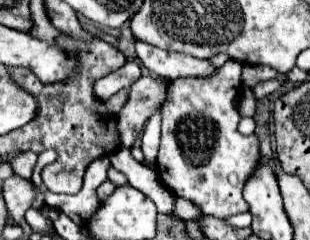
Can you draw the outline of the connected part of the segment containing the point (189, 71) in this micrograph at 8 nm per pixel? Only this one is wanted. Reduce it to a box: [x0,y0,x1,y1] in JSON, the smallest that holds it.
[136,41,212,79]

